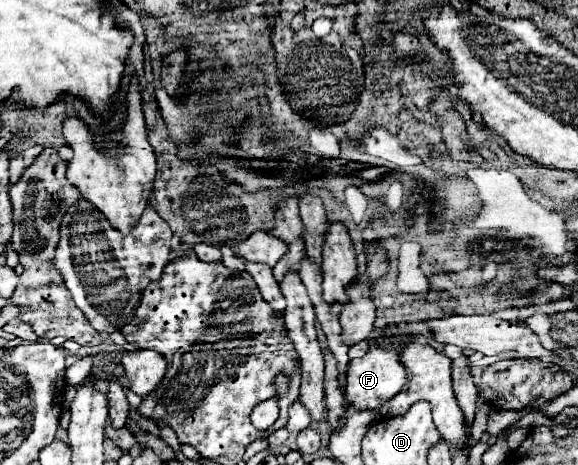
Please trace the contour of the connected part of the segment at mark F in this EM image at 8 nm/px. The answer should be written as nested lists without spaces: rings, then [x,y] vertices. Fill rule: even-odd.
[[[379,336],[367,338],[369,350],[363,358],[351,360],[345,378],[345,398],[359,410],[373,410],[391,400],[407,382],[405,364],[399,360],[405,344],[413,342],[411,336]]]

